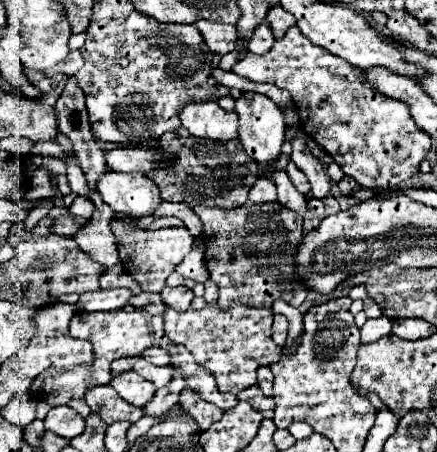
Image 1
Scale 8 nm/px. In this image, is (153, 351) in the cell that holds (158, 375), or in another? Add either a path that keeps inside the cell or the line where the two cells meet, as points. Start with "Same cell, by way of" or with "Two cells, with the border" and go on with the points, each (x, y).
Two cells, with the border (141, 359), (147, 360), (150, 364), (155, 364), (156, 366), (173, 365)

